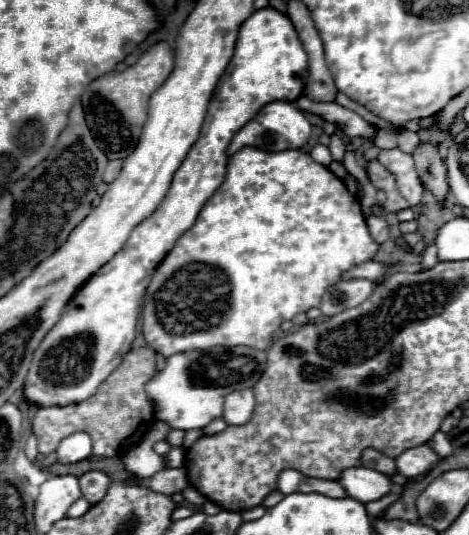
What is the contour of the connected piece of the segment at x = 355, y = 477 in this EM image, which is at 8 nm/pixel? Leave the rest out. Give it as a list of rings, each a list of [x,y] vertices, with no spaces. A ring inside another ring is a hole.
[[[364,466],[344,470],[344,474],[336,478],[336,482],[342,484],[342,488],[346,490],[350,498],[364,504],[378,500],[390,492],[390,480],[384,474],[364,468]]]

